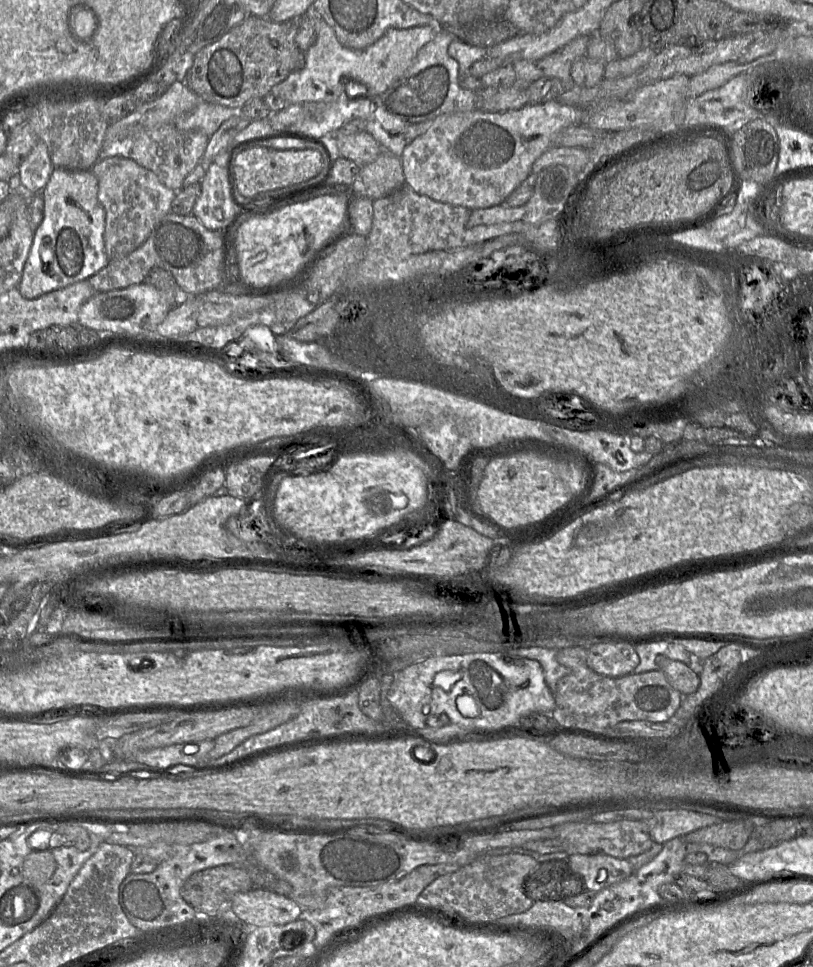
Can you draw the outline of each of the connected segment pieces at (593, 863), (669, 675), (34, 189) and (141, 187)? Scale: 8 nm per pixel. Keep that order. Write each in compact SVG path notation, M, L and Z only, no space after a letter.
M573 854L567 857L569 869L578 874L587 891L596 893L633 873L627 859L606 854Z
M657 656L656 663L670 685L683 695L689 695L698 689L700 677L688 665L664 656Z
M39 140L20 163L15 179L8 182L20 183L32 193L41 193L53 169L54 165L50 159L47 146Z
M121 156L99 159L90 170L98 181L98 200L105 211L105 251L109 259L121 258L138 248L153 226L171 212L176 191L166 187L150 170Z

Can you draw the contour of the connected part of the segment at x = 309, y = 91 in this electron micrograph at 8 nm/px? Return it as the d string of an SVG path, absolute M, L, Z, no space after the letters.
M325 20L316 21L316 41L305 52L305 64L288 77L273 87L272 92L284 100L288 105L305 102L332 102L336 101L342 94L342 83L344 79L351 79L363 84L366 89L365 96L376 96L387 90L412 64L417 52L421 47L430 42L436 35L435 26L426 25L408 29L389 29L374 44L364 50L354 50L343 46L338 40L333 29Z

